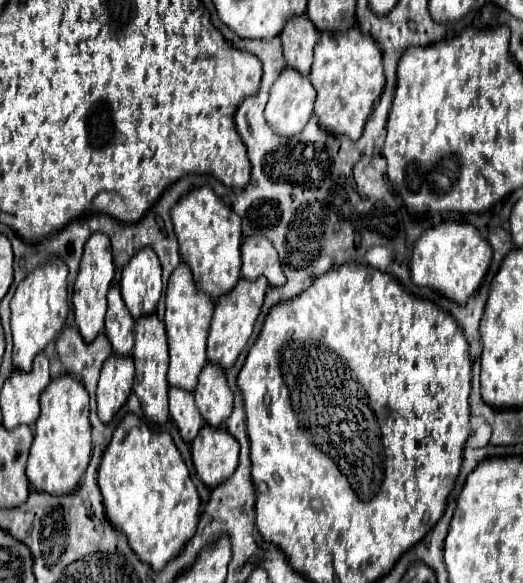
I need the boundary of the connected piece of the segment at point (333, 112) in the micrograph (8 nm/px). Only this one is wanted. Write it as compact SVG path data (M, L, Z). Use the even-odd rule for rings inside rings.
M357 27L345 33L323 31L315 47L309 79L317 93L313 111L319 117L319 125L333 135L347 135L353 141L359 139L373 105L379 101L385 87L383 55L371 35L361 33Z

